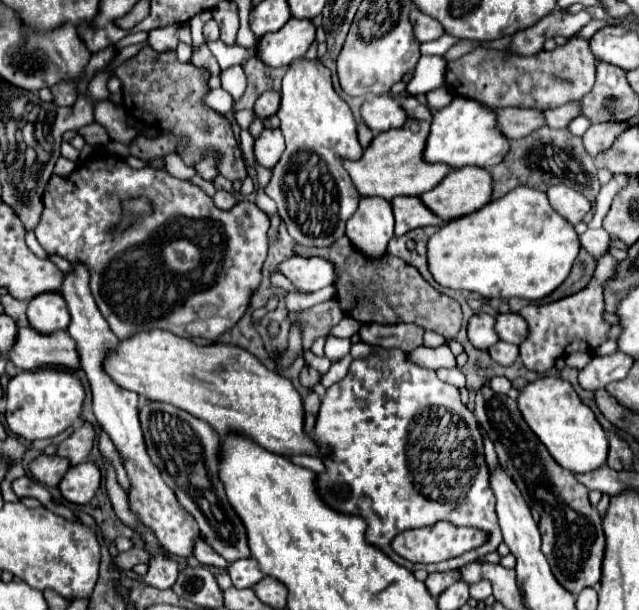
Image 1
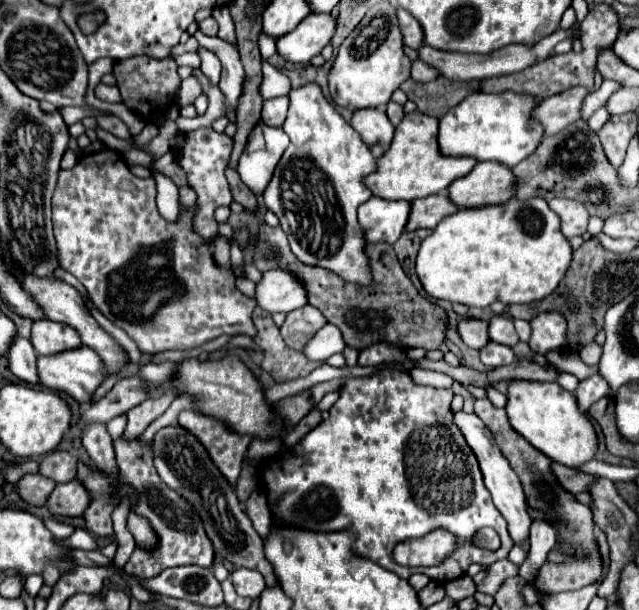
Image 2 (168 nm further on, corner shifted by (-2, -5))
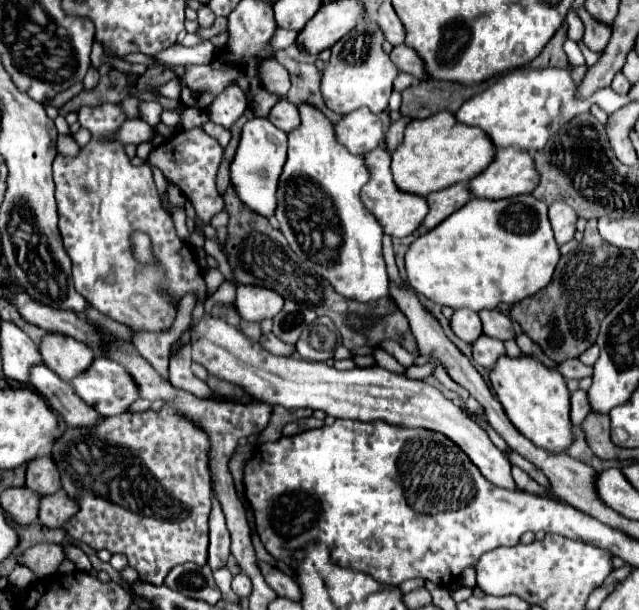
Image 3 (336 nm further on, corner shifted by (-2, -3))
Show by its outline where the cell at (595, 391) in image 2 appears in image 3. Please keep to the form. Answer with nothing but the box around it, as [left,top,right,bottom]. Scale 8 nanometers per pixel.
[570,390,592,426]

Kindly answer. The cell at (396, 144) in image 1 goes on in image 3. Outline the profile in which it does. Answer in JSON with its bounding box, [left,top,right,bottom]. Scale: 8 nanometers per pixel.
[392,114,494,196]

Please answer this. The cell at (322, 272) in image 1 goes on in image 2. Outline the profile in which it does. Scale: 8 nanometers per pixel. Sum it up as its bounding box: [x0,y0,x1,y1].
[254,268,306,314]

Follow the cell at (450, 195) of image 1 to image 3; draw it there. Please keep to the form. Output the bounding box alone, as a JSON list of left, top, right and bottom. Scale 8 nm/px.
[466,150,538,200]

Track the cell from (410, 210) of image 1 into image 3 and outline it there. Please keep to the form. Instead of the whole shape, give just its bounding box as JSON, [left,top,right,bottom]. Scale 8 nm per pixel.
[422,182,470,230]

